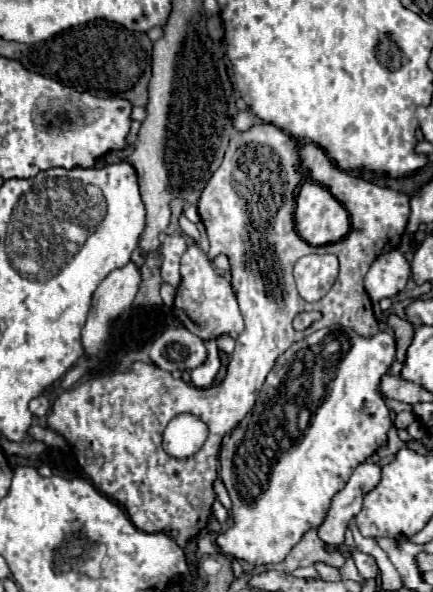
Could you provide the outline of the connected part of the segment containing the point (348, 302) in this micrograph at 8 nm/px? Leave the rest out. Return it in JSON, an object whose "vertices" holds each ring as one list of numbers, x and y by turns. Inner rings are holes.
{"vertices":[[255,124,245,132,235,132,229,140,229,148,225,152,223,164,213,174,209,184,203,188,199,198,199,216,205,224,207,236,209,236,209,258,215,258,219,254,225,254,231,262,231,286,237,294,241,314,245,318,245,330,237,338,237,346,231,354,227,376,221,384,215,384,211,388,199,390,191,384,185,384,181,378,173,378,169,372,163,372,155,364,135,362,129,372,113,374,113,376,101,376,91,378,77,384,71,390,65,390,53,404,51,414,47,416,47,426,61,434,69,446,75,452,75,458,79,466,85,470,85,474,91,478,91,482,103,492,109,494,117,504,127,508,129,518,133,524,143,532,171,532,177,530,177,544,185,548,185,544,197,536,209,516,211,516,211,504,215,500,213,482,217,478,217,454,223,442,223,436,231,434,231,430,243,420,243,416,253,408,255,398,265,382,265,376,273,368,279,354,283,354,293,342,303,340,311,332,341,324,353,328,359,336,375,336,379,332,377,318,373,314,371,300,363,288,363,276,367,274,369,266,375,262,375,258,383,252,391,252,399,246,401,234,407,226,407,212,409,212,409,198,401,192,395,192,391,188,379,188,371,182,367,182,361,176,351,176,343,170,339,170,327,154,315,146,315,144,303,144,299,146,293,138,289,138,283,130,279,130,273,124],[311,178,323,186,329,188,329,192,345,204,349,216,353,218,353,230,335,244,327,244,321,248,309,246,305,240,301,240,295,232,293,224,293,210,295,210,295,190,305,180],[305,254,335,254,339,258,339,276,333,284,333,288,327,292,327,296,321,298,321,302,307,304,299,292,295,290,293,280,293,264,305,256],[305,310,319,310,323,314,323,320,313,324,309,330,297,332,293,330,291,322,299,312],[179,412,191,412,203,418,203,422,209,426,209,436,205,446,201,450,183,460,179,466,181,478,171,478,171,456,161,446,161,434,167,422,177,416]]}

